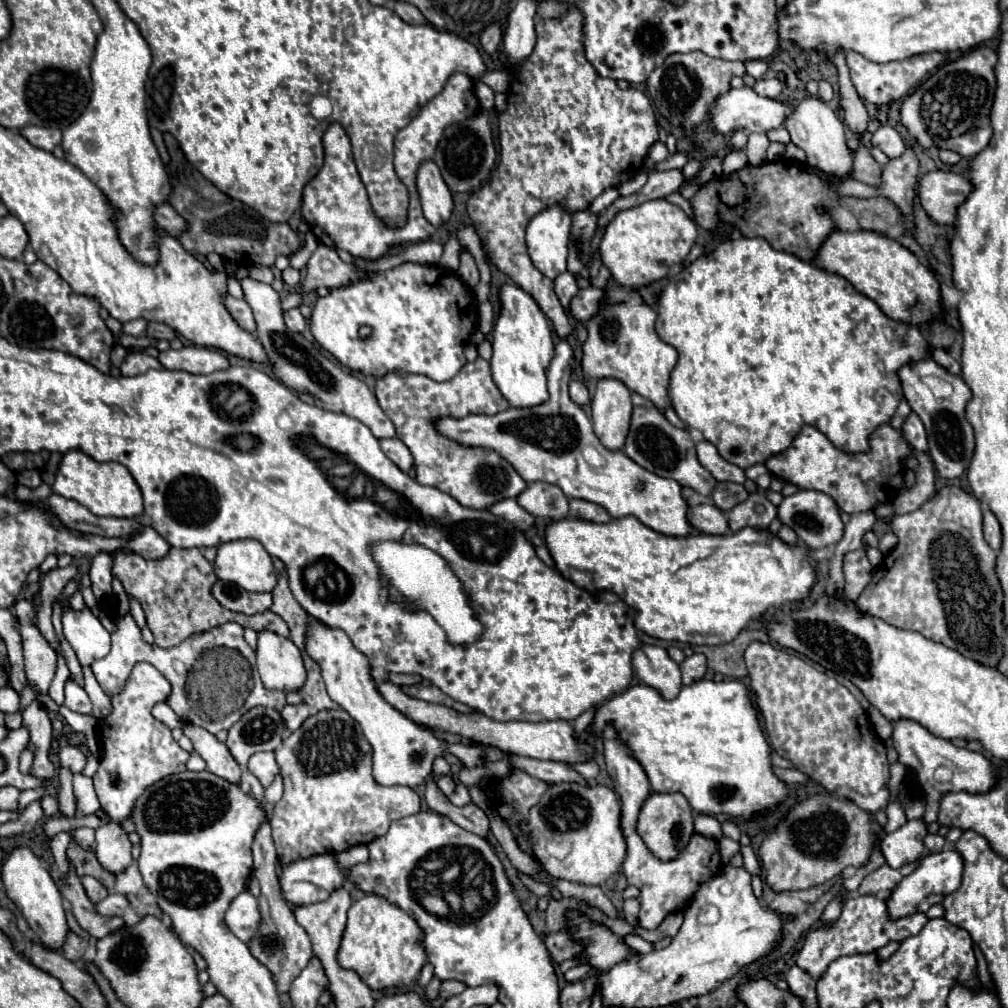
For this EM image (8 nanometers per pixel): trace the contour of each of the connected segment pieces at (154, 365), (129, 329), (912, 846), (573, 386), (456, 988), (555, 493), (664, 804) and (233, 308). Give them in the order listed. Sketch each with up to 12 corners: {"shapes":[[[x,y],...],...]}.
{"shapes":[[[130,353],[120,371],[124,377],[162,369],[156,357]],[[134,319],[124,323],[124,333],[146,337],[148,321]],[[924,819],[906,821],[882,841],[890,867],[924,853]],[[582,381],[570,383],[570,399],[580,407],[590,403]],[[442,981],[440,997],[448,999],[466,989],[462,981]],[[530,483],[516,501],[534,517],[568,517],[568,497]],[[652,793],[636,831],[654,857],[676,859],[694,835],[684,795]],[[224,295],[224,307],[246,331],[256,333],[252,309],[244,299]]]}

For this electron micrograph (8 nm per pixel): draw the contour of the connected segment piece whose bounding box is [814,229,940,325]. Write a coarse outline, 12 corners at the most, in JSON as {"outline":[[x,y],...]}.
{"outline":[[832,231],[814,265],[884,315],[940,315],[940,283],[900,243]]}

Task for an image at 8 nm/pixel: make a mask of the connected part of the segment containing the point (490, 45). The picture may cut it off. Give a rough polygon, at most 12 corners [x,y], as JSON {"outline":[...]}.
{"outline":[[490,25],[482,33],[482,47],[494,53],[502,43],[502,25]]}

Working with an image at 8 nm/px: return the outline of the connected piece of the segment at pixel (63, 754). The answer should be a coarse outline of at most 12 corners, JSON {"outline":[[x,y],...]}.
{"outline":[[60,747],[58,765],[80,773],[86,755],[76,747]]}

